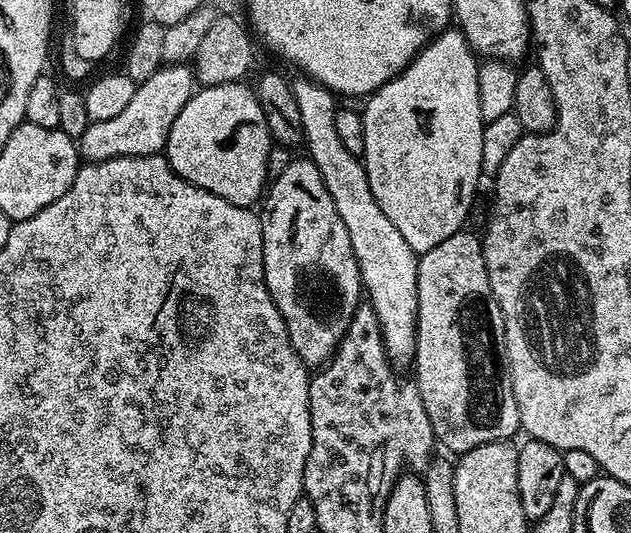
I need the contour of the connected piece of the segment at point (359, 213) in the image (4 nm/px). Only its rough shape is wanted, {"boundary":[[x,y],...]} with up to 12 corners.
{"boundary":[[291,80],[377,314],[387,359],[415,358],[419,256],[337,134],[336,93]]}

